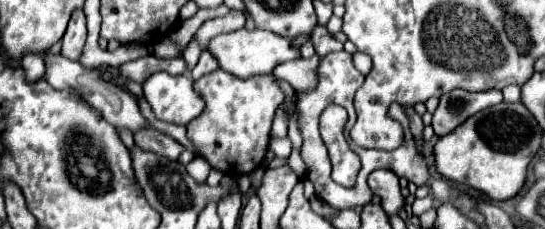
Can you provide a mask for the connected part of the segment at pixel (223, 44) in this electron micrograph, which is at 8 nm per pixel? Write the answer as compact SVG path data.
M238 29L234 33L224 33L218 35L210 41L208 51L218 59L220 67L240 79L252 77L252 75L262 75L262 73L272 73L272 69L284 61L294 61L300 59L300 49L292 45L290 37L278 37L276 33L262 31L262 29Z

